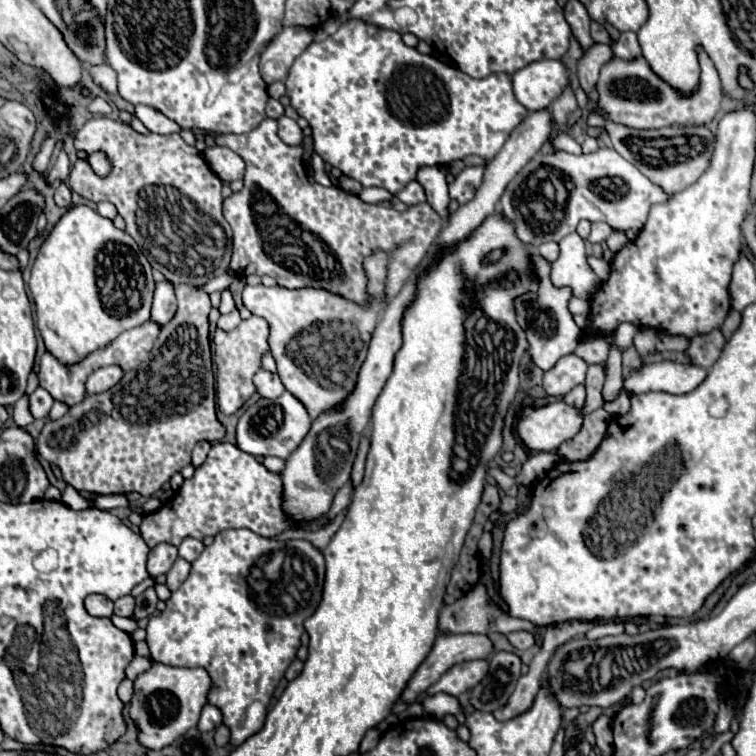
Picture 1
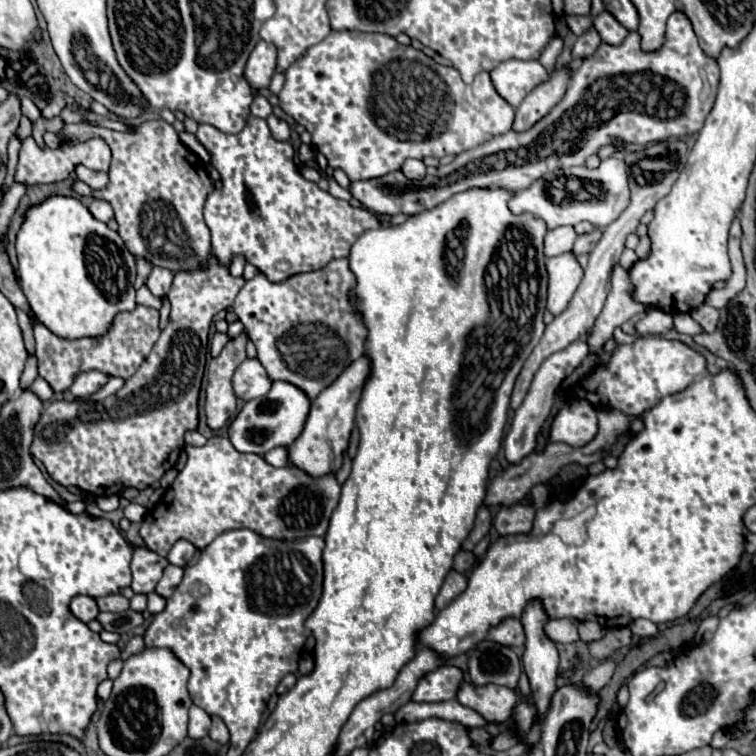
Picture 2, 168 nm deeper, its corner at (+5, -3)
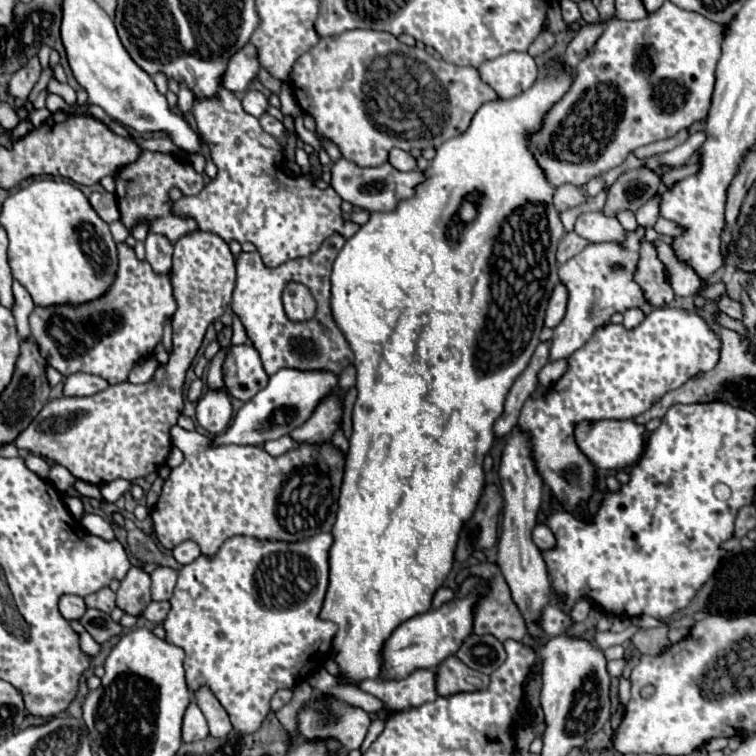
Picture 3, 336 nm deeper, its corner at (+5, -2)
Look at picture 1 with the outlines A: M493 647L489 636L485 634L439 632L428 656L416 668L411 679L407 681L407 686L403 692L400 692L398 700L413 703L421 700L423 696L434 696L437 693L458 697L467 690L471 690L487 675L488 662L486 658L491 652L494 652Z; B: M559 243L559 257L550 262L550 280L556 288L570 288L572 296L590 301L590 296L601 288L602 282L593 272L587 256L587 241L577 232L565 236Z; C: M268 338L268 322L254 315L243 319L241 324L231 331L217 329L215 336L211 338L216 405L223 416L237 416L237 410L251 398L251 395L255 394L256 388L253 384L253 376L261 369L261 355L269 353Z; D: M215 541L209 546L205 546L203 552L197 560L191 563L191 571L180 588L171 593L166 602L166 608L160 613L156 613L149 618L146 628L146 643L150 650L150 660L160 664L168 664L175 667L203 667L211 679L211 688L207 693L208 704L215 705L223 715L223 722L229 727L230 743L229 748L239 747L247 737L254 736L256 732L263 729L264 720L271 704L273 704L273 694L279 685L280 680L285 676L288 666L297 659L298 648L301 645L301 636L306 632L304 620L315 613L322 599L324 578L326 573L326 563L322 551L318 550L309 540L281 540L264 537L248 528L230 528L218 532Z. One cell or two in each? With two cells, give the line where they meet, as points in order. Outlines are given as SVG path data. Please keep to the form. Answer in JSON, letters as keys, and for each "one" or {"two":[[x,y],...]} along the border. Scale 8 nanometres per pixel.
{"A":{"two":[[485,659],[480,658],[455,663],[423,693],[424,695]]},"B":"one","C":"one","D":"one"}

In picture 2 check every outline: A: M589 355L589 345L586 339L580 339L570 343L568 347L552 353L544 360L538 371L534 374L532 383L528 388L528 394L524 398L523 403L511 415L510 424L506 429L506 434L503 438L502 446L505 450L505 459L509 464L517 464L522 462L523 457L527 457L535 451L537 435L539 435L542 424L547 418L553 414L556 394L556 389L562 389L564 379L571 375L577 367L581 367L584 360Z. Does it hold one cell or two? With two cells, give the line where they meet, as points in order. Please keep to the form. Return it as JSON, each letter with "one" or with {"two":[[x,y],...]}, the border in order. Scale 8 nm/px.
{"A":"one"}

